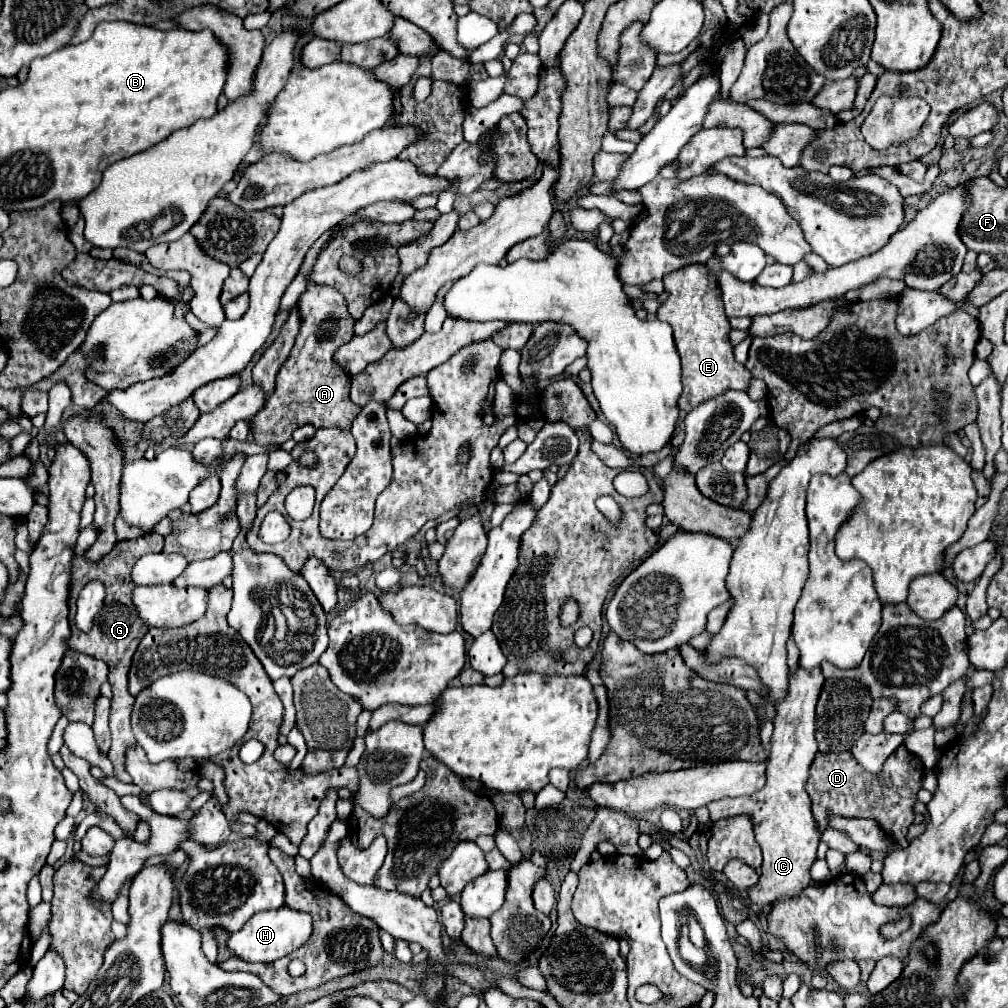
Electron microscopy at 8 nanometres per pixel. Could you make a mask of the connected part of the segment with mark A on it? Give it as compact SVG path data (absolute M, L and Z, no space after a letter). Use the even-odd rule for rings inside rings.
M311 288L299 298L301 312L301 332L295 340L295 346L277 374L277 384L273 394L267 398L267 404L261 412L251 418L251 432L255 444L283 444L291 438L293 430L305 424L315 428L351 428L353 418L361 412L359 404L353 404L349 398L351 378L335 360L335 352L341 344L353 336L353 318L345 308L343 296L333 292L333 288Z

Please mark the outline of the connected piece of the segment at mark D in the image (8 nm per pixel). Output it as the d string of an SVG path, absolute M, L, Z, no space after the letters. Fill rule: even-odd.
M903 746L887 758L887 764L879 776L863 772L851 752L829 752L815 756L805 790L811 796L812 814L821 832L828 827L828 816L832 814L845 818L873 818L891 838L895 838L901 846L907 846L909 842L905 834L915 818L913 806L917 802L917 792L921 790L921 774L921 760Z

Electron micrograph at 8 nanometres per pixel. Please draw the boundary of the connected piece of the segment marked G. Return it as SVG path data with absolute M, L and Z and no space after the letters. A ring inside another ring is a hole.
M151 534L151 536L141 536L135 540L125 540L115 544L115 548L103 558L99 560L99 564L89 564L83 558L73 558L71 562L71 594L69 594L69 622L73 622L73 614L75 614L75 600L77 594L81 592L81 588L85 584L89 584L91 580L99 580L105 586L105 602L103 602L103 610L99 612L99 616L93 622L93 628L89 632L79 632L77 628L71 626L71 636L67 640L67 646L75 652L83 652L87 656L95 656L99 660L103 660L109 666L109 684L113 688L113 700L111 700L111 716L109 716L109 726L111 726L111 748L107 752L109 760L115 766L113 776L121 782L131 784L131 776L127 776L125 770L125 758L127 758L127 750L131 748L131 744L135 744L133 736L131 736L131 726L129 726L129 716L131 716L131 704L133 704L133 696L127 690L127 674L131 668L131 658L141 642L141 638L147 634L149 626L143 622L143 618L139 616L139 612L135 610L133 604L133 580L131 580L131 568L133 564L149 554L149 552L161 552L163 550L163 536L159 534Z

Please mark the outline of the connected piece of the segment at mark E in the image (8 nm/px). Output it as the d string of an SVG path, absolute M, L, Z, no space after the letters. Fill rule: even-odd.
M689 264L677 272L665 274L663 284L669 296L665 302L661 302L657 318L671 324L677 352L681 356L683 392L679 396L679 408L689 412L703 400L709 400L711 396L717 396L729 388L747 390L751 374L733 356L733 346L729 344L731 326L723 310L717 278L711 274L711 270L707 270L705 264Z

